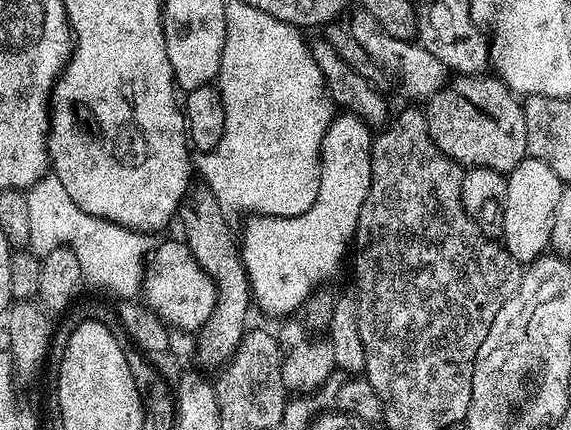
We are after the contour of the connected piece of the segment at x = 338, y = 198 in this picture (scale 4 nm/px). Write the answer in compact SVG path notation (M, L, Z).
M344 111L339 115L336 115L326 128L323 146L327 151L322 153L319 161L319 189L313 206L309 206L309 210L300 216L252 215L251 221L243 228L243 236L241 232L241 255L247 271L247 280L251 283L254 303L257 308L271 316L287 318L298 313L312 292L328 283L327 279L338 270L343 255L346 252L348 255L349 245L354 241L355 227L359 225L361 218L361 206L365 206L365 198L371 185L373 128L352 112Z

